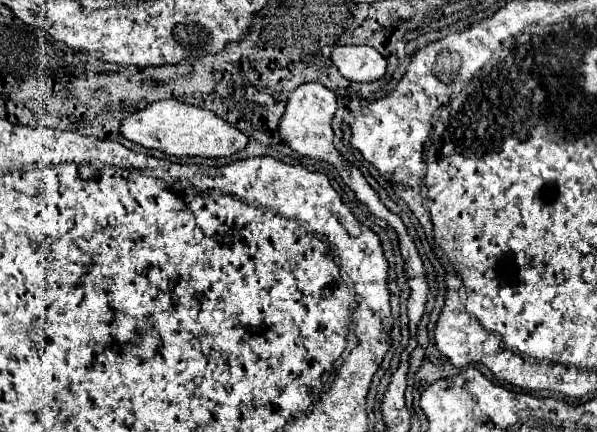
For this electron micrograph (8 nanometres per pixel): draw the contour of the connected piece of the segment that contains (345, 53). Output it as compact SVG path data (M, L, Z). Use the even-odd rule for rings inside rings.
M336 46L332 62L352 82L372 82L386 72L386 60L372 46Z

